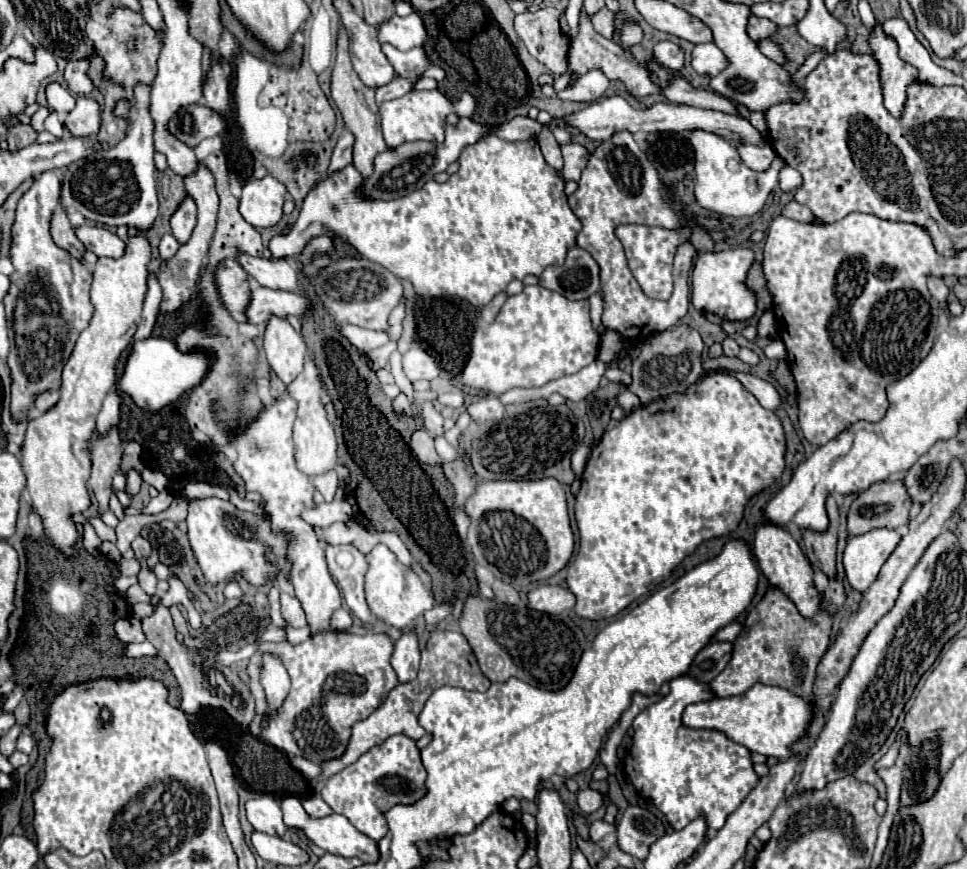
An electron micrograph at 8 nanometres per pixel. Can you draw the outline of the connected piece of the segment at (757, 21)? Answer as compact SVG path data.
M751 14L747 32L749 32L749 36L757 42L757 40L761 40L761 38L765 38L765 36L775 34L775 32L777 32L777 24L773 24L773 22L767 20L767 18L757 18L757 16Z

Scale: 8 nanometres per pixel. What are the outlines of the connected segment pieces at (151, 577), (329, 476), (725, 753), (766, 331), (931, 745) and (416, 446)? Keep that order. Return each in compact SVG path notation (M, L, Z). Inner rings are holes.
M140 561L140 565L143 568L139 572L139 586L145 590L147 596L155 596L155 592L157 592L157 578L155 578L155 574L151 570L147 570L145 562Z
M327 472L323 476L317 476L313 482L315 482L315 488L323 494L325 502L331 502L333 496L335 496L335 490L337 490L337 474Z
M677 676L671 680L671 692L645 708L633 722L633 746L623 758L624 772L635 790L655 804L673 830L685 828L699 816L705 818L709 832L721 830L727 816L741 806L759 782L751 752L745 746L729 740L717 730L683 726L681 714L685 706L713 698L715 692L707 682L699 682L691 676Z
M772 310L765 311L759 319L757 324L759 336L766 337L777 331L777 324L775 322L775 315Z
M925 740L919 752L909 758L905 782L901 788L901 804L921 804L937 792L937 784L941 784L941 776L937 772L939 764L939 744L937 740Z
M415 430L415 434L411 436L411 448L413 454L423 462L423 464L439 464L439 454L433 446L433 438L421 430Z

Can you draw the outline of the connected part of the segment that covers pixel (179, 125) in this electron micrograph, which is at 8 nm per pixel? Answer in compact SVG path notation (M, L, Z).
M191 104L181 108L167 124L169 134L177 136L189 148L195 148L201 140L213 138L225 132L225 118L215 114L207 106Z

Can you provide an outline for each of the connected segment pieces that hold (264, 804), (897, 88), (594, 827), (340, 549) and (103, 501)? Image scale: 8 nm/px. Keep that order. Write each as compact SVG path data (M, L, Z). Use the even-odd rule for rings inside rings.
M261 794L249 800L245 808L247 808L247 820L253 824L257 832L265 832L269 836L283 838L285 832L289 830L289 826L283 822L283 812L275 798Z
M881 26L875 28L875 32L869 38L869 44L871 44L873 56L881 66L885 106L893 116L901 116L907 100L905 90L911 82L917 80L917 70L899 58L897 44L885 36Z
M597 820L591 824L589 828L589 834L591 834L591 842L599 842L603 836L615 832L615 826L613 824L607 824L605 820Z
M327 546L327 566L329 574L337 582L347 606L351 612L365 624L371 626L375 618L371 616L371 610L365 602L365 592L363 592L363 578L367 572L367 560L365 556L353 548L353 546Z
M113 426L105 436L99 436L91 450L91 462L93 472L89 478L89 486L99 502L101 512L109 508L109 496L111 496L111 480L119 472L123 448L117 426Z

